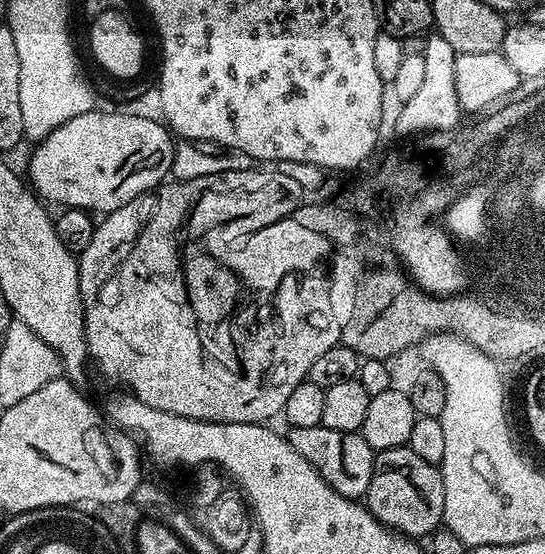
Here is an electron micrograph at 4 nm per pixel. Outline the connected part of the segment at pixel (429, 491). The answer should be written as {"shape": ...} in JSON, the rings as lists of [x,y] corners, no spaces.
{"shape":[[[407,446],[391,448],[376,453],[374,474],[370,474],[370,486],[362,500],[380,524],[409,538],[428,538],[444,519],[446,486],[437,465],[426,462],[426,458],[414,454]]]}

